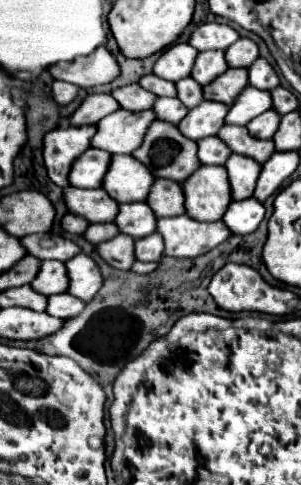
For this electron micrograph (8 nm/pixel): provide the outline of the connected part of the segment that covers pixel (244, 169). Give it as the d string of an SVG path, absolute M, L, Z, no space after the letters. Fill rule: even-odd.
M231 154L225 168L229 174L233 200L243 200L243 198L253 196L255 182L257 182L259 172L261 172L261 164L257 160L251 160L249 156Z

